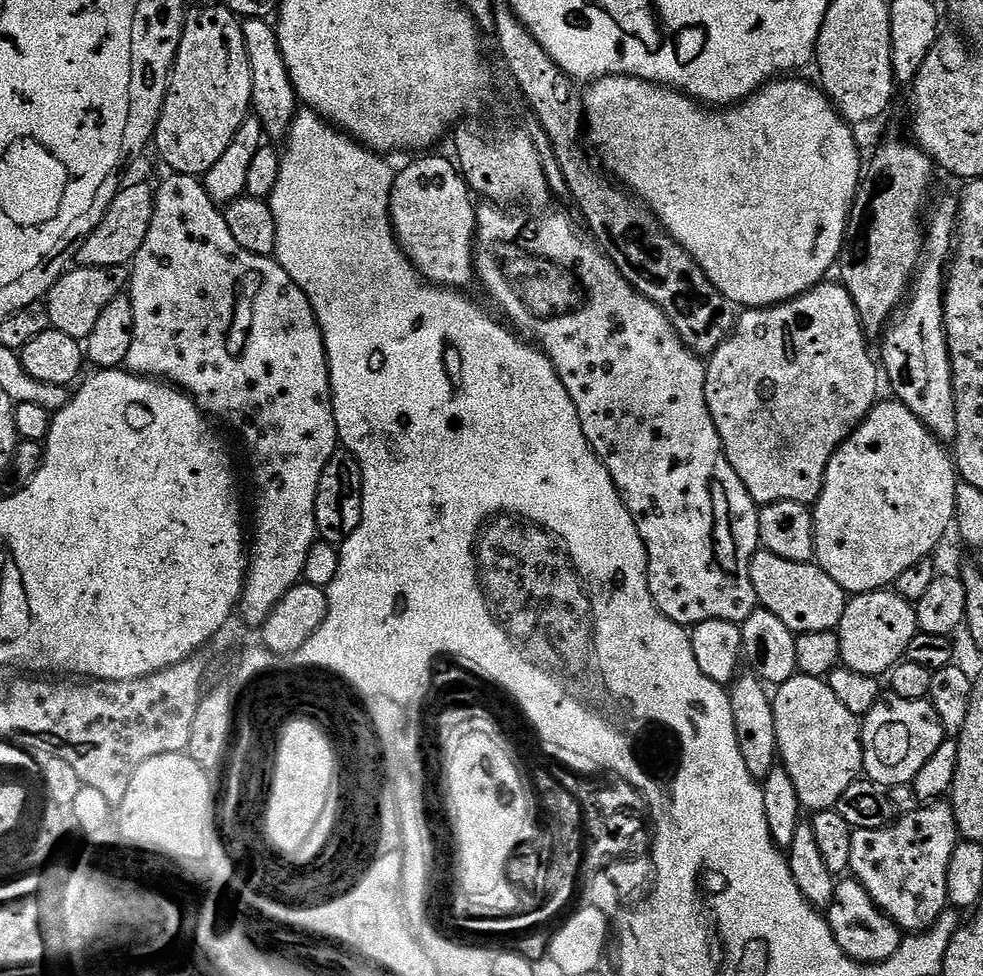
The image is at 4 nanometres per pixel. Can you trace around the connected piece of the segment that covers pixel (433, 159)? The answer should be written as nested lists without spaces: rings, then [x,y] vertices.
[[[424,154],[421,156],[424,156],[421,158],[421,160],[416,160],[413,162],[413,164],[408,164],[405,166],[404,169],[399,169],[399,171],[396,172],[396,181],[394,182],[394,186],[392,187],[392,197],[390,198],[390,210],[388,211],[388,215],[392,218],[392,231],[396,233],[396,240],[400,243],[400,248],[402,249],[405,254],[408,256],[408,261],[412,263],[412,267],[416,269],[417,272],[420,273],[421,276],[424,277],[425,280],[428,281],[429,284],[438,284],[441,288],[454,288],[457,290],[464,290],[467,289],[467,284],[471,282],[471,280],[474,280],[474,249],[476,247],[476,210],[477,205],[475,203],[472,204],[472,200],[474,201],[473,193],[470,191],[468,183],[465,182],[464,177],[460,175],[459,167],[451,159],[448,160],[444,156],[428,156],[432,154]]]

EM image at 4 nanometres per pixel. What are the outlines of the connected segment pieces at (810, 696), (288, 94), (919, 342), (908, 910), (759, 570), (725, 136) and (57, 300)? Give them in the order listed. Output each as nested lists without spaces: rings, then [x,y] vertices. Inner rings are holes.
[[[791,676],[788,681],[775,689],[772,701],[774,710],[774,726],[778,730],[779,763],[790,774],[794,782],[794,790],[798,790],[801,809],[809,813],[827,812],[835,809],[838,798],[846,794],[846,790],[855,780],[861,779],[864,770],[864,747],[860,741],[861,721],[838,698],[834,698],[834,690],[824,680],[801,676]]]
[[[247,17],[241,23],[240,29],[250,62],[251,111],[259,118],[260,124],[264,127],[264,135],[269,141],[283,141],[296,117],[298,97],[294,90],[294,82],[290,78],[290,70],[286,70],[286,58],[282,58],[282,50],[278,46],[276,29],[262,17]]]
[[[955,199],[944,200],[934,208],[926,224],[924,255],[912,281],[910,295],[883,333],[884,349],[878,352],[878,356],[882,361],[887,387],[888,384],[892,387],[891,395],[909,408],[930,429],[932,435],[942,442],[952,442],[958,434],[958,410],[954,398],[950,350],[944,329],[944,285],[946,269],[954,251],[958,204]]]
[[[928,802],[916,806],[913,812],[899,817],[887,828],[866,830],[858,828],[850,838],[850,872],[854,879],[866,890],[874,902],[905,933],[924,932],[936,923],[936,919],[949,907],[948,871],[950,870],[950,854],[954,854],[960,840],[960,831],[954,818],[954,810],[948,802]]]
[[[758,550],[750,562],[750,582],[754,582],[754,594],[759,607],[770,610],[792,632],[817,632],[839,629],[842,614],[849,597],[842,586],[820,569],[819,564],[809,562],[786,562],[778,554]]]
[[[604,76],[600,80],[593,80],[587,85],[583,93],[584,115],[586,128],[596,139],[600,147],[600,156],[604,159],[603,167],[629,193],[635,194],[640,203],[648,207],[649,212],[656,217],[661,228],[671,234],[680,245],[696,259],[700,269],[710,278],[710,282],[726,299],[741,309],[770,308],[774,304],[784,304],[796,296],[809,292],[815,284],[821,283],[828,271],[833,271],[838,260],[838,250],[843,248],[848,234],[848,217],[854,203],[853,193],[856,188],[856,155],[860,148],[856,145],[853,125],[843,119],[836,110],[835,104],[824,95],[815,83],[807,84],[796,78],[777,78],[755,94],[747,96],[738,104],[731,106],[702,106],[700,101],[668,88],[664,84],[655,84],[637,76]],[[804,204],[838,204],[842,207],[835,212],[828,208],[807,208]]]
[[[69,267],[63,276],[56,279],[56,285],[48,291],[46,297],[52,327],[62,330],[62,334],[70,334],[70,338],[75,340],[81,342],[87,340],[90,330],[94,330],[94,325],[98,322],[102,310],[106,310],[106,305],[114,302],[114,298],[121,296],[129,284],[130,272],[127,267]]]

